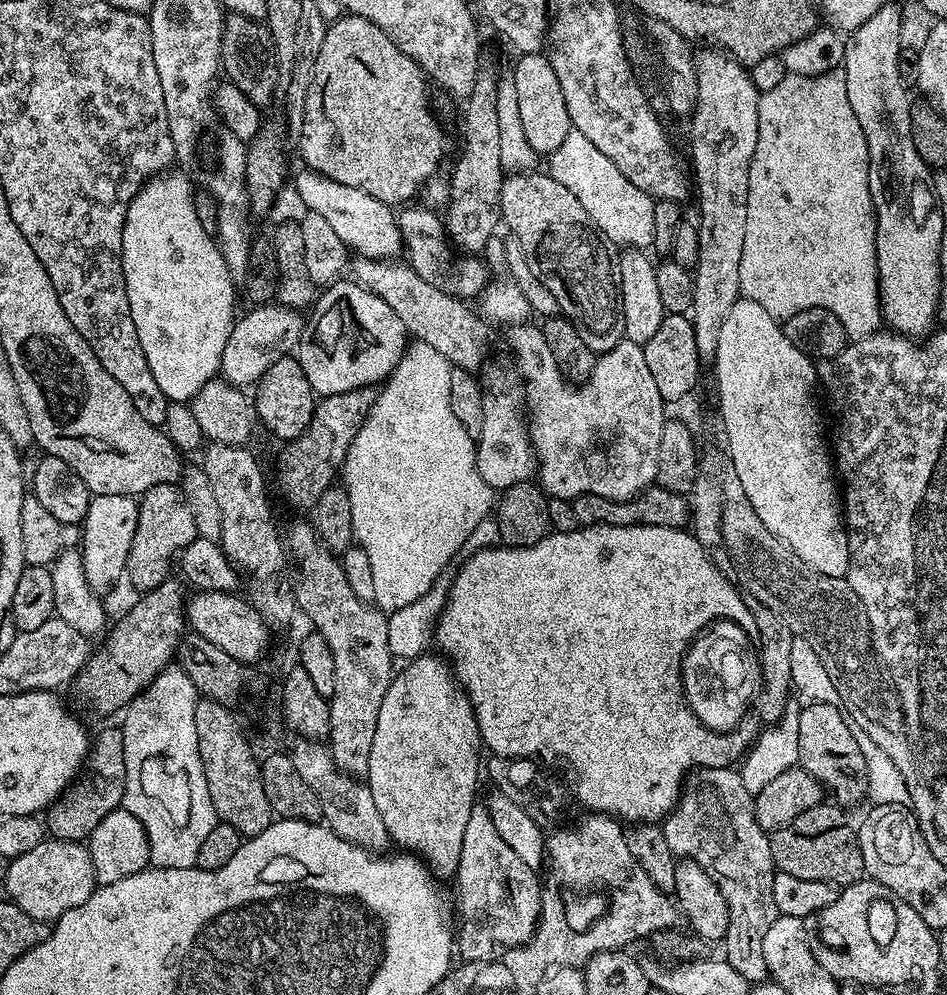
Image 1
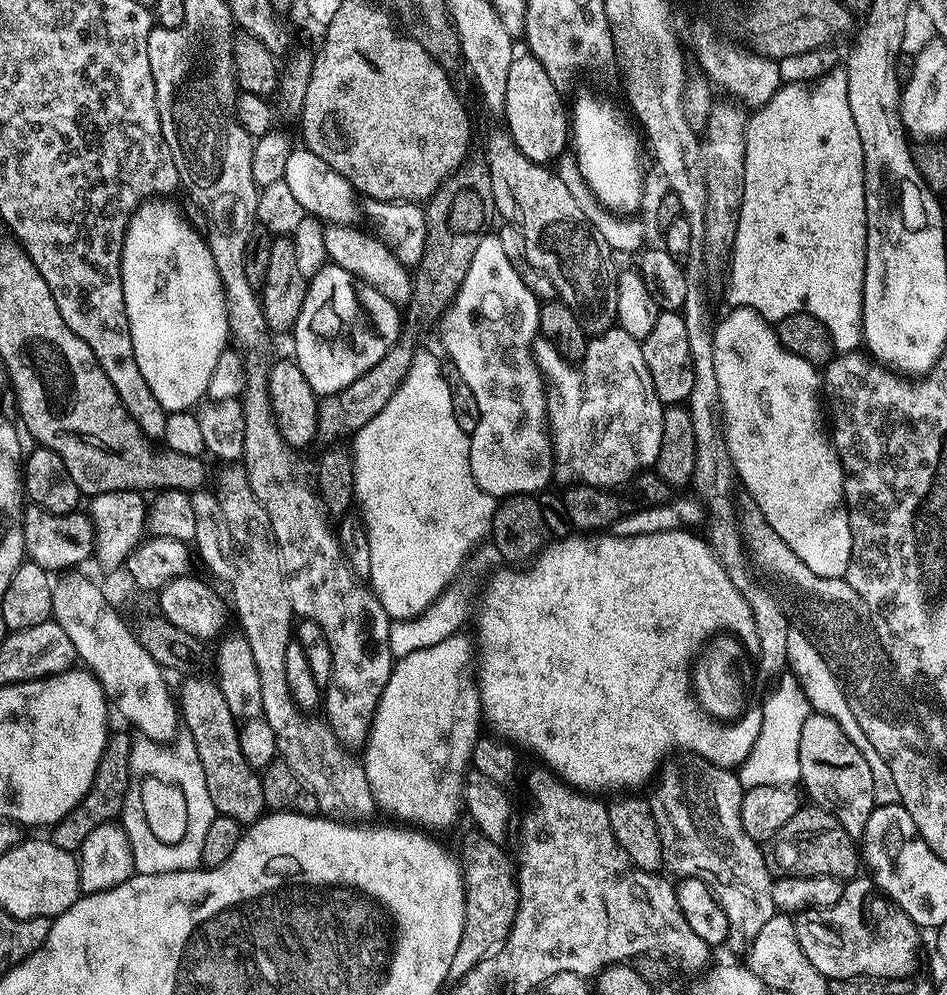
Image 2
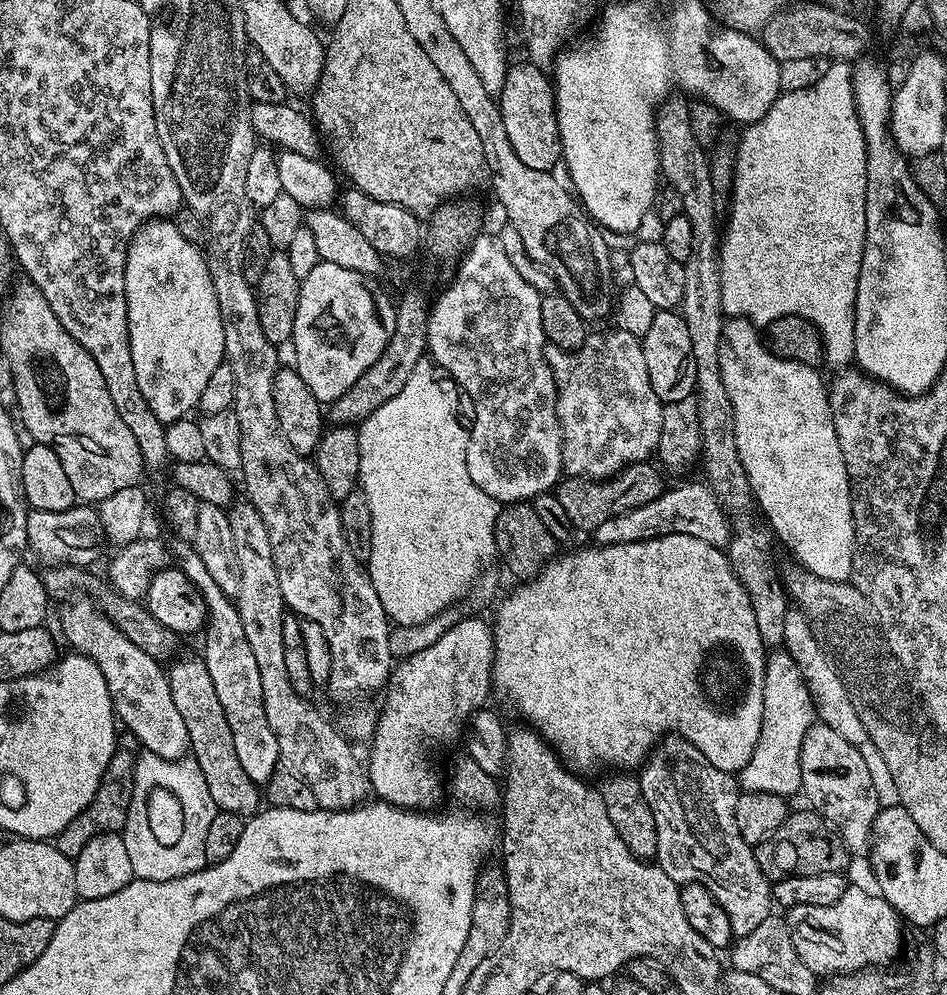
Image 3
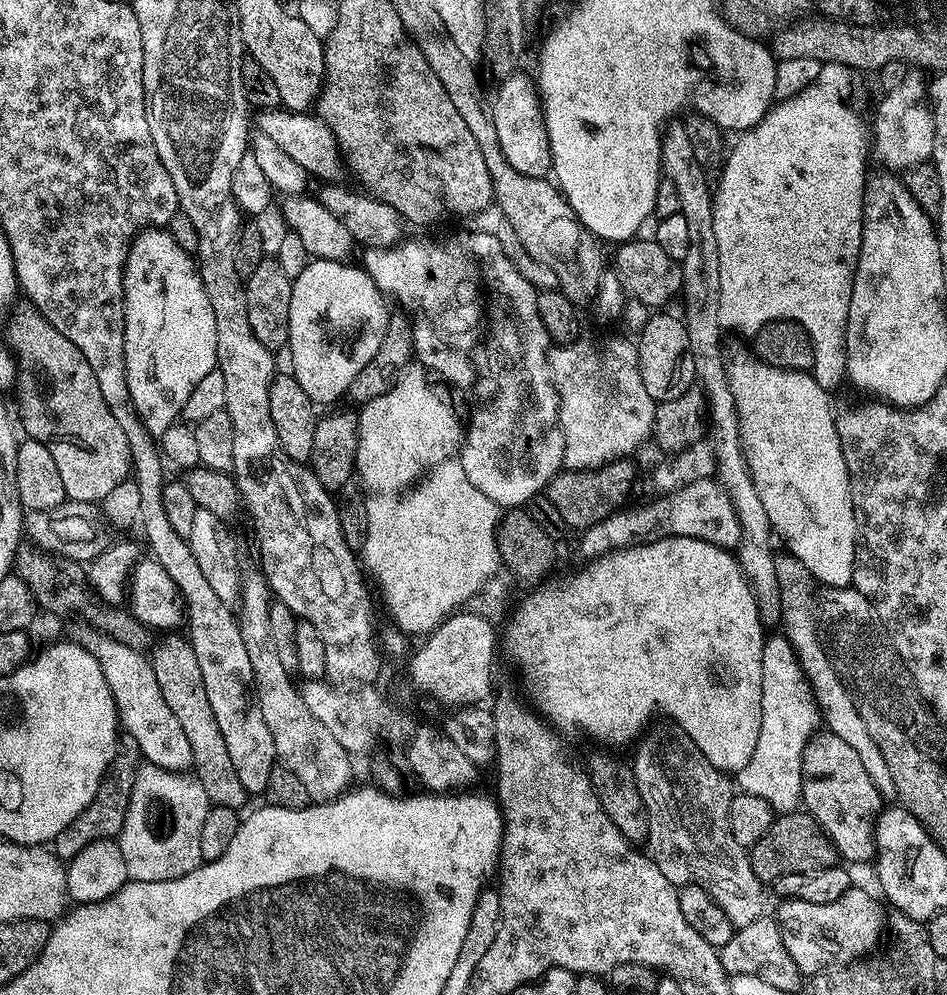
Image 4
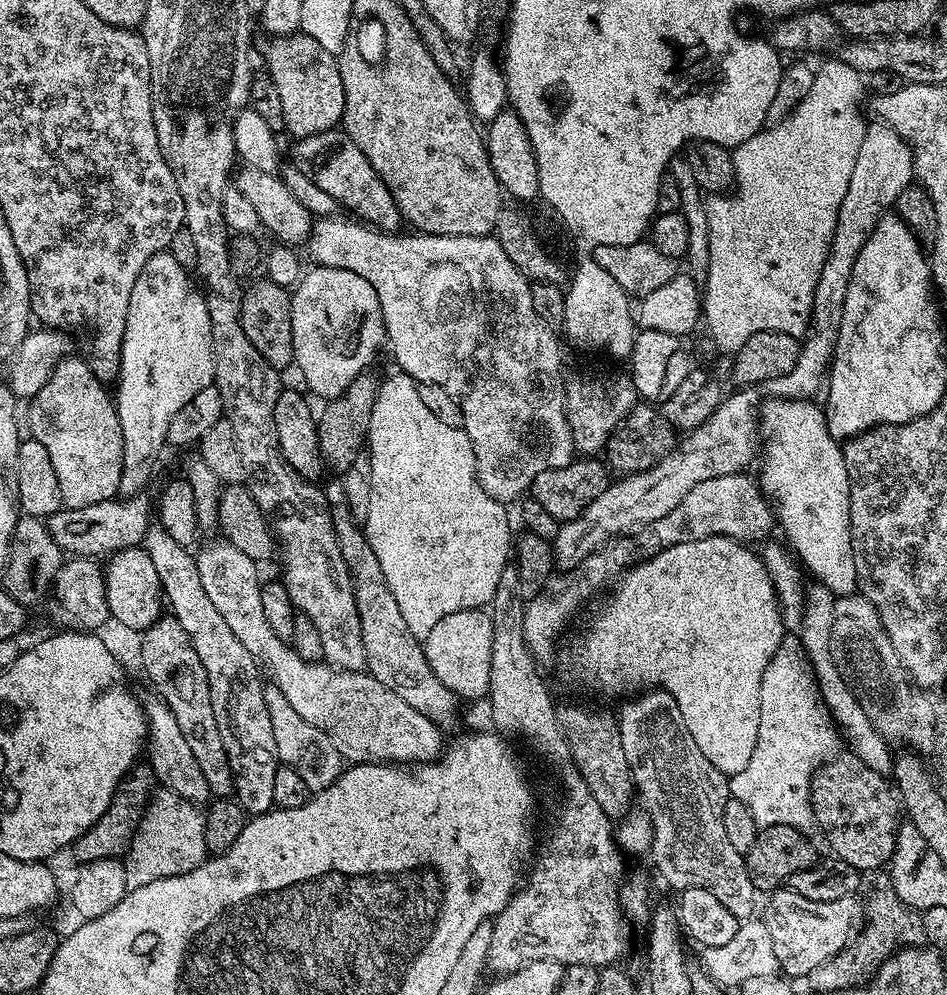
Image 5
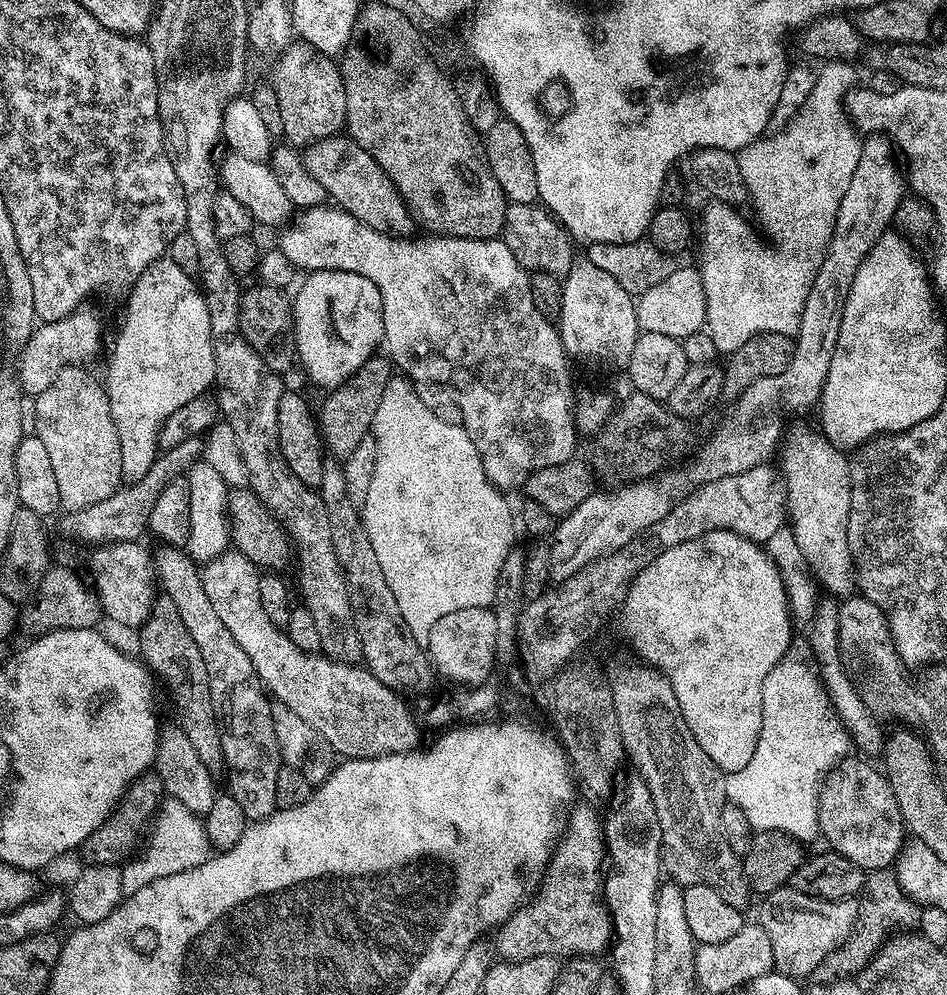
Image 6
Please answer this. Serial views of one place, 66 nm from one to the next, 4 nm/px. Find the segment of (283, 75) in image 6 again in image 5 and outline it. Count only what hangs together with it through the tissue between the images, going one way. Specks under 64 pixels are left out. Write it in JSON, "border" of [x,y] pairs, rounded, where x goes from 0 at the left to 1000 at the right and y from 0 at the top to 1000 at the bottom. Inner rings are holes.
{"border":[[[308,34],[303,38],[287,38],[284,39],[284,44],[279,48],[279,60],[283,63],[281,68],[282,75],[286,76],[289,86],[294,86],[294,98],[298,103],[298,119],[300,120],[301,130],[306,134],[309,133],[309,138],[331,137],[337,133],[352,132],[362,122],[363,119],[363,87],[361,86],[361,74],[356,57],[352,53],[345,52],[340,46],[336,46],[336,42],[332,42],[332,38],[320,34]]]}

